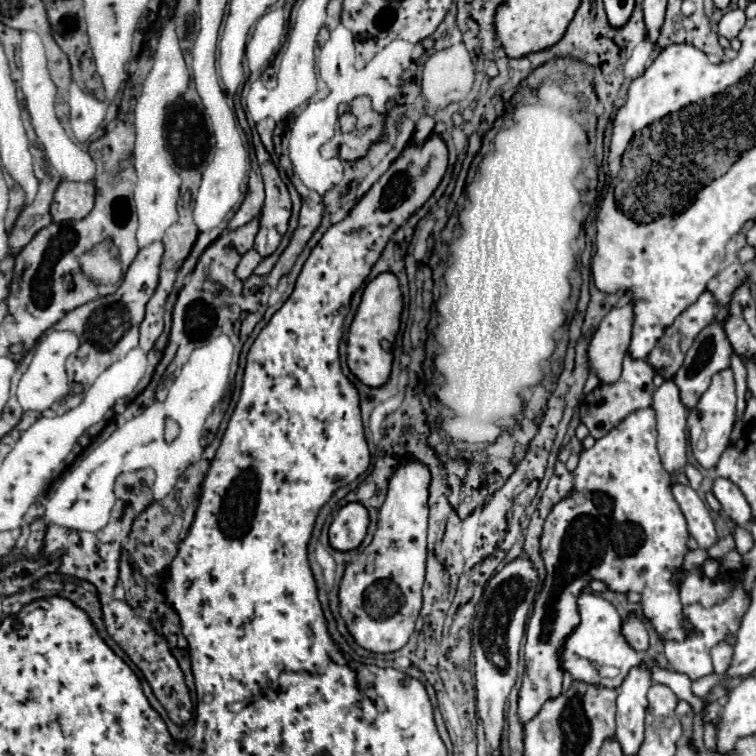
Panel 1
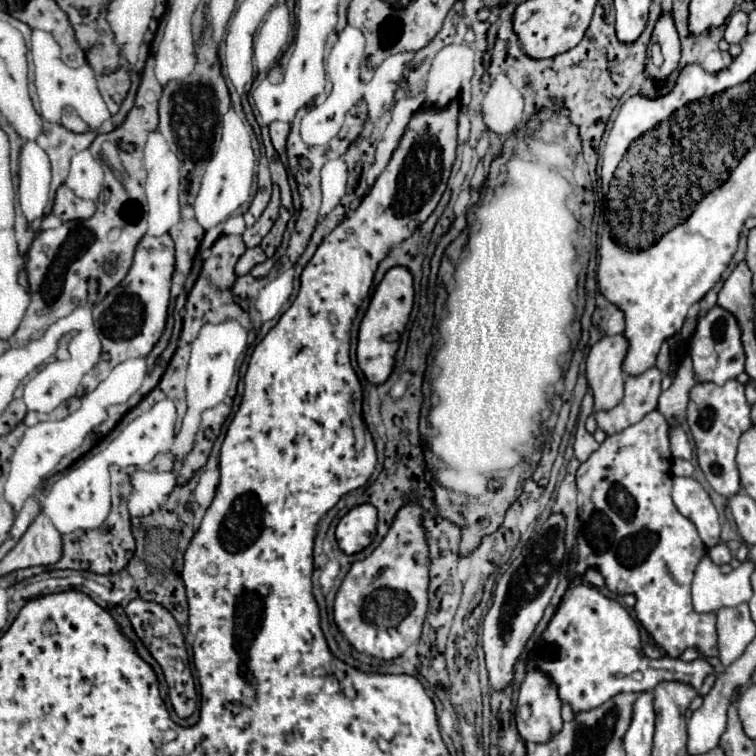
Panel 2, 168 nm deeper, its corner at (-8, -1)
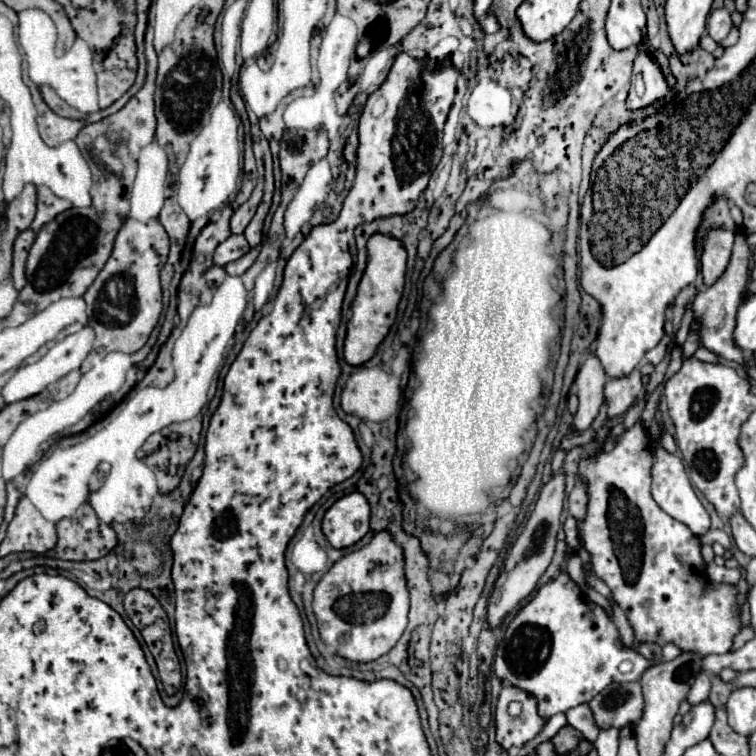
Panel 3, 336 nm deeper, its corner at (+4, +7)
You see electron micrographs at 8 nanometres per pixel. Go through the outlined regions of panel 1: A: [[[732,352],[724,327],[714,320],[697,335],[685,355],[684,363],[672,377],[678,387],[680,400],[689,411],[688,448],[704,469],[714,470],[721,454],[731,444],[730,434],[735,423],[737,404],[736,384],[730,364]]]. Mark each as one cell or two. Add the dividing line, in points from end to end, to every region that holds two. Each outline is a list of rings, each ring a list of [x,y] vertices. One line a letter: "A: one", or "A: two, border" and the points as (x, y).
A: two, border (730, 367), (721, 369), (710, 378), (708, 387), (699, 397), (695, 407), (688, 410)

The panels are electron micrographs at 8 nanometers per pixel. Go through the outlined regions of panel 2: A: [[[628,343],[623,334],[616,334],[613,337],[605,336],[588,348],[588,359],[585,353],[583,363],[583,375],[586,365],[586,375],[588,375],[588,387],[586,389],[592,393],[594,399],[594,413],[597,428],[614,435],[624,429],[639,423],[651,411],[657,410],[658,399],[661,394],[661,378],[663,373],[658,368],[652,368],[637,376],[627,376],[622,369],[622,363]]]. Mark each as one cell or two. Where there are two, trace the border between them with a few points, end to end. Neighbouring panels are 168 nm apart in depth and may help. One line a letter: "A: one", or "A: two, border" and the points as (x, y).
A: two, border (626, 375), (624, 377), (623, 394), (620, 400), (608, 410), (597, 410), (595, 412)

